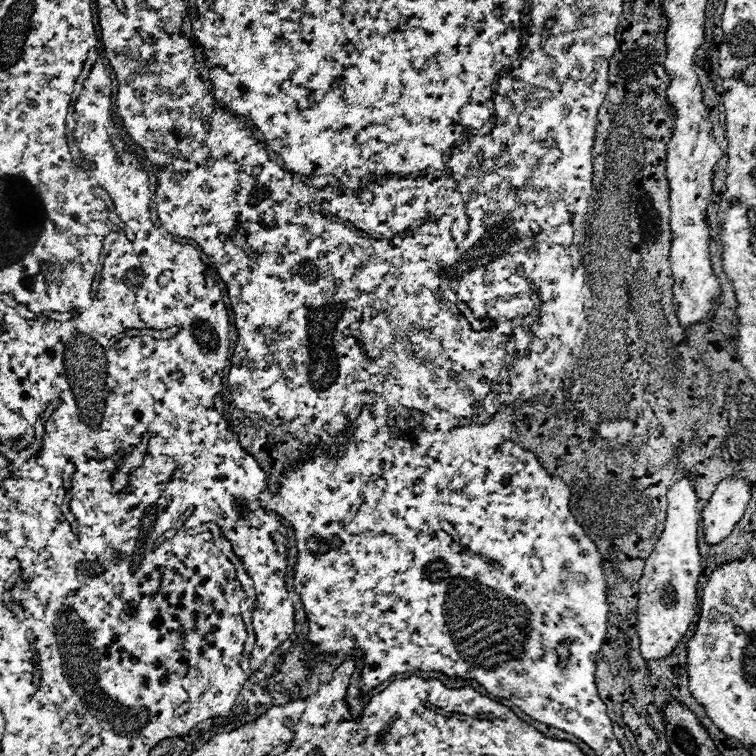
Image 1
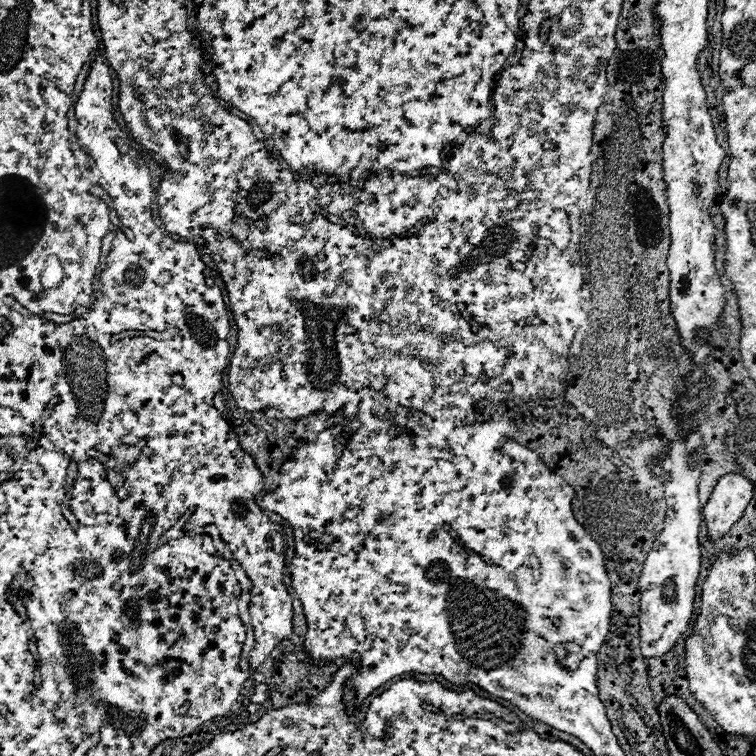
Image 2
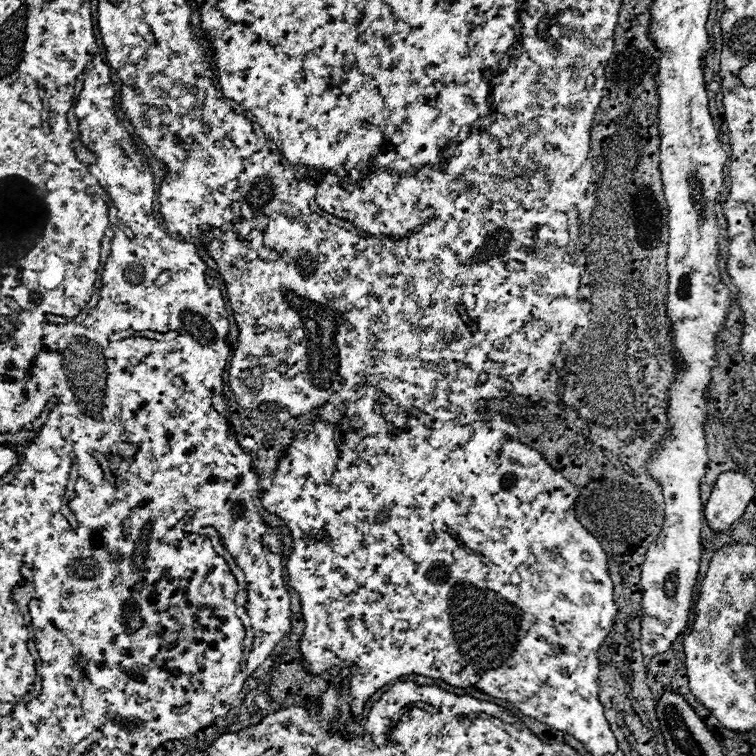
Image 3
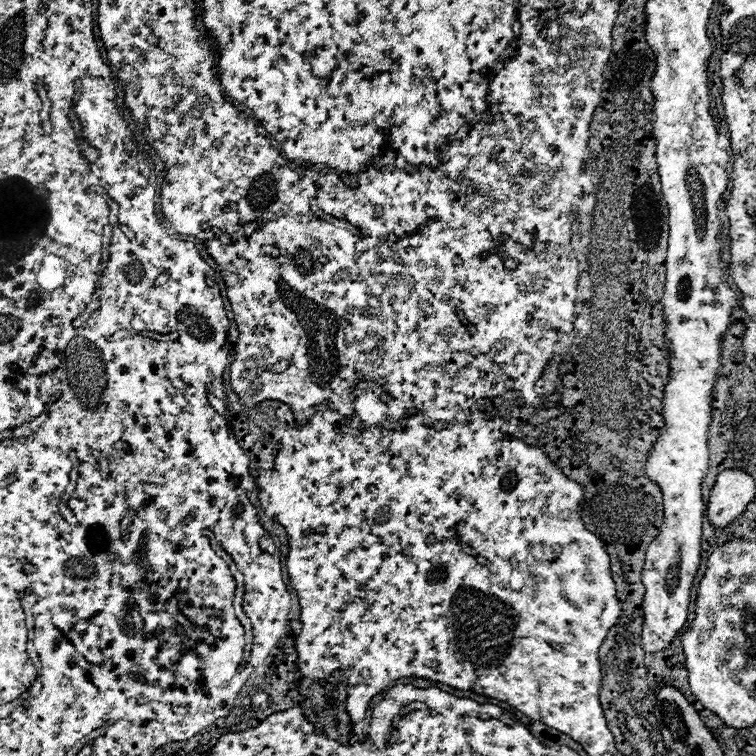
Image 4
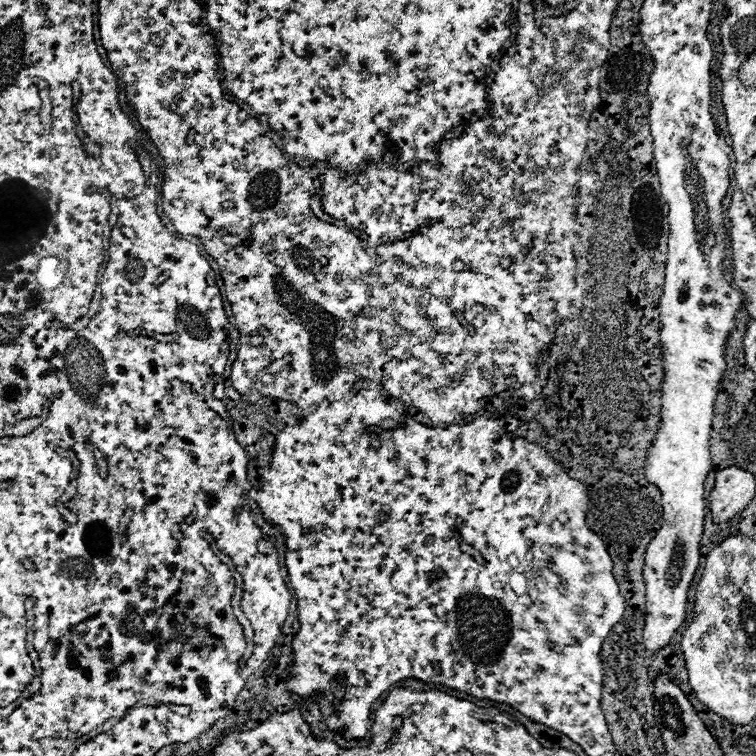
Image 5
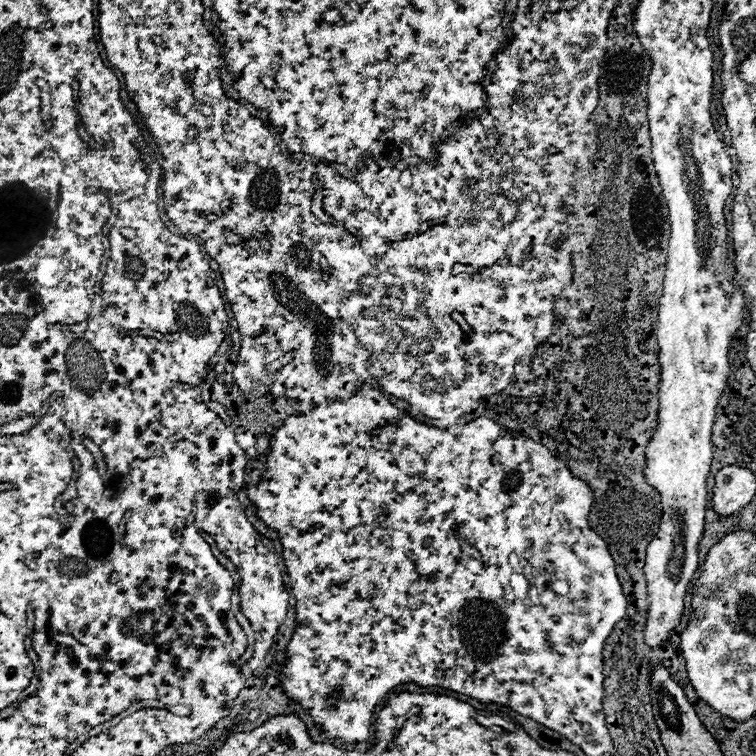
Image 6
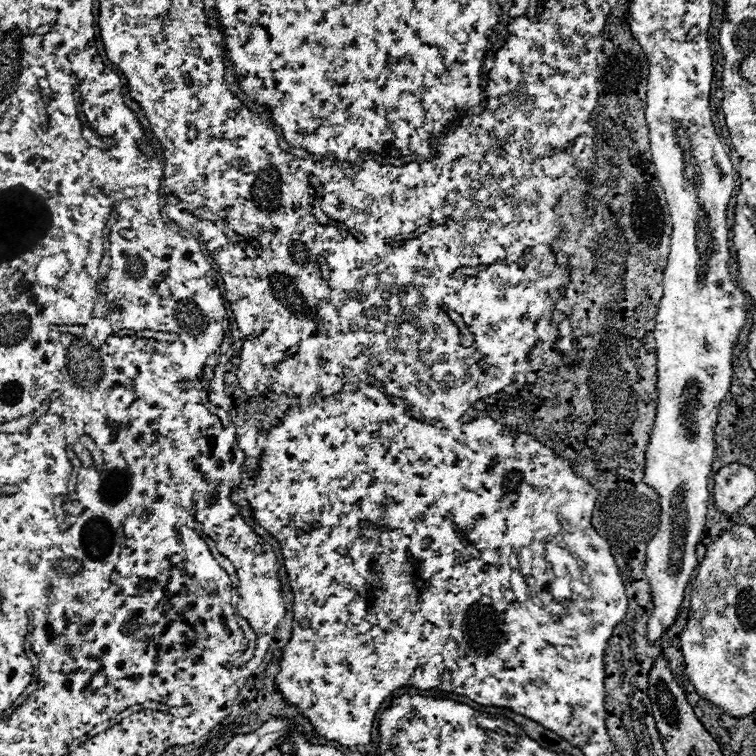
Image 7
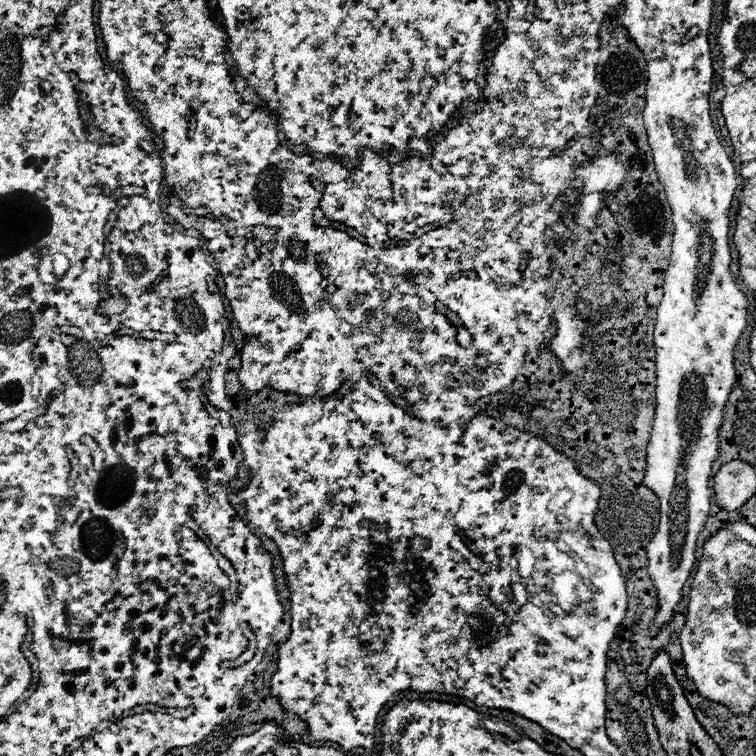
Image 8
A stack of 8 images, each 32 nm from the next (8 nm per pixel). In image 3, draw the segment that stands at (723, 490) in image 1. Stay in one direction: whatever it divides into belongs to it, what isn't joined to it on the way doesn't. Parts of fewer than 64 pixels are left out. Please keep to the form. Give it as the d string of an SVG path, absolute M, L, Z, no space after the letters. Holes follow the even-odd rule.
M722 472L712 488L704 508L706 522L712 530L722 532L740 518L754 498L754 482L742 472Z

